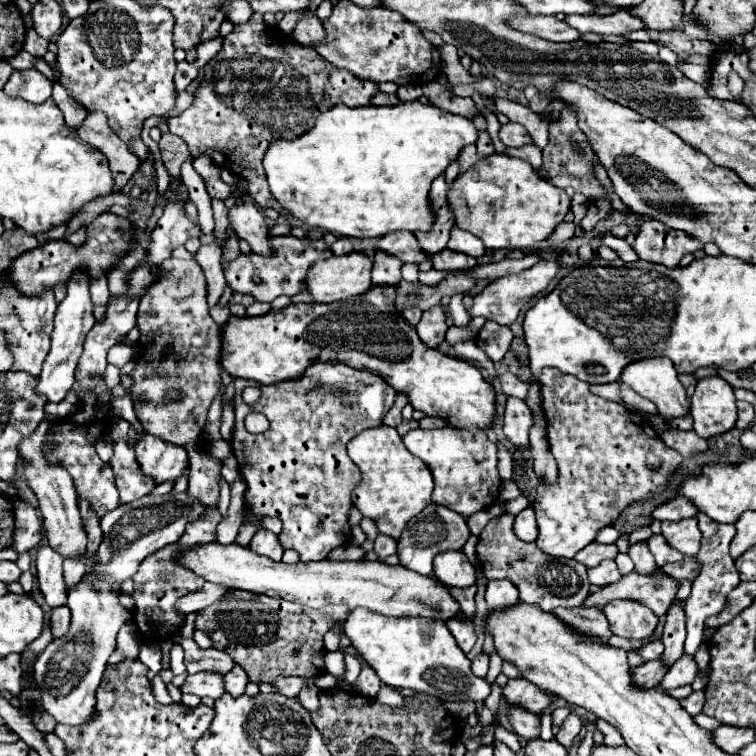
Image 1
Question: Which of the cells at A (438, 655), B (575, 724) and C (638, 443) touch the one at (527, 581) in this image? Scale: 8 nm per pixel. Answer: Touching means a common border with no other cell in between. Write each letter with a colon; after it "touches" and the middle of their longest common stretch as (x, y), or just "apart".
A: apart
B: apart
C: touches (551, 555)

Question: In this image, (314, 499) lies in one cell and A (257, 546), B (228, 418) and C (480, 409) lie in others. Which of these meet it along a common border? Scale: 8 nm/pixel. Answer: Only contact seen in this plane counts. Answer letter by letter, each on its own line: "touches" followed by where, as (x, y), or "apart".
A: touches (280, 543)
B: touches (235, 418)
C: touches (346, 365)

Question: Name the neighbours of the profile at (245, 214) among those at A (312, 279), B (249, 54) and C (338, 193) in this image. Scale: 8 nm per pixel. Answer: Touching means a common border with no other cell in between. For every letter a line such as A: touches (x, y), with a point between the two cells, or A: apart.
A: apart
B: touches (255, 203)
C: apart

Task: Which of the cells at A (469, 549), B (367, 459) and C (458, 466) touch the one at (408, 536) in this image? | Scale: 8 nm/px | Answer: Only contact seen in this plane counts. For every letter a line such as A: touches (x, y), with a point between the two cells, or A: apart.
A: touches (465, 542)
B: touches (410, 519)
C: touches (450, 508)

